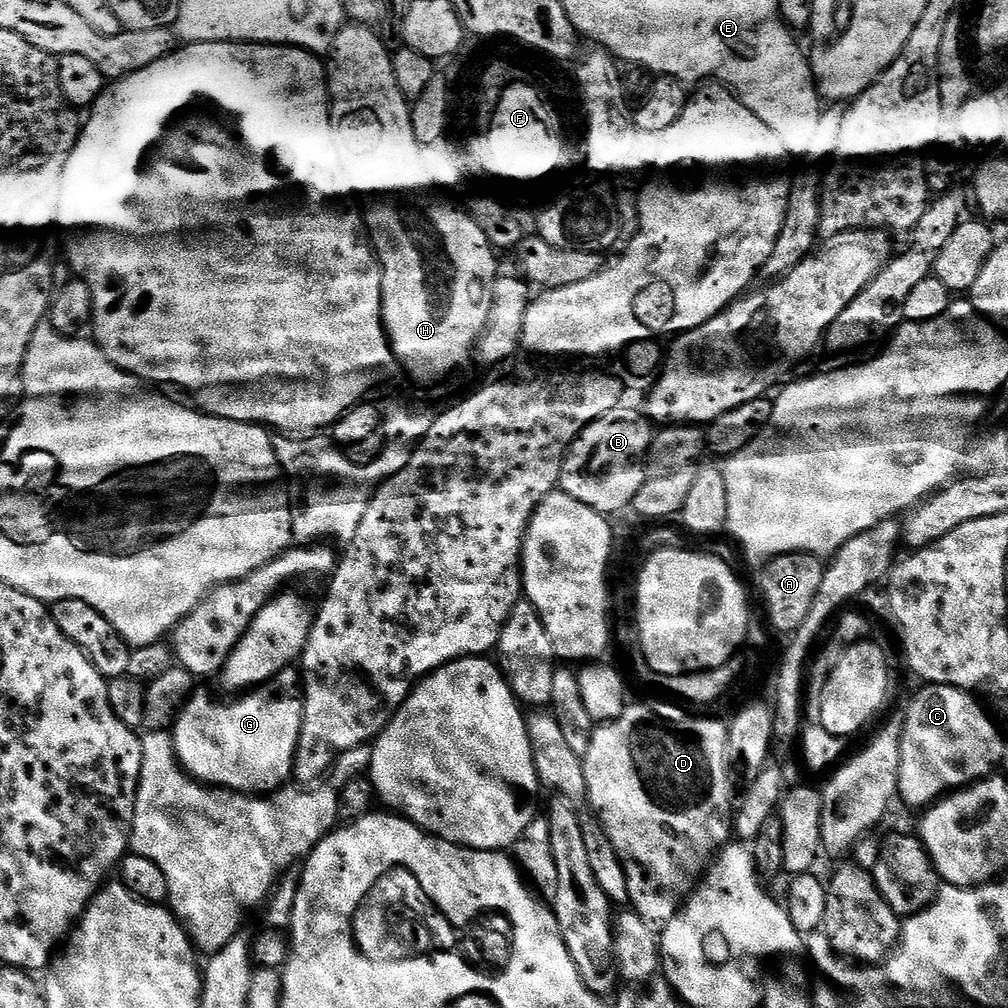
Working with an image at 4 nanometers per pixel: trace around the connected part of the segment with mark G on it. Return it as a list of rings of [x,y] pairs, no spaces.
[[[271,688],[241,695],[244,697],[232,705],[219,704],[199,694],[185,703],[174,721],[174,756],[192,780],[204,786],[219,786],[232,794],[271,794],[293,779],[296,747],[304,721],[304,702],[299,695],[291,696],[280,688]]]

